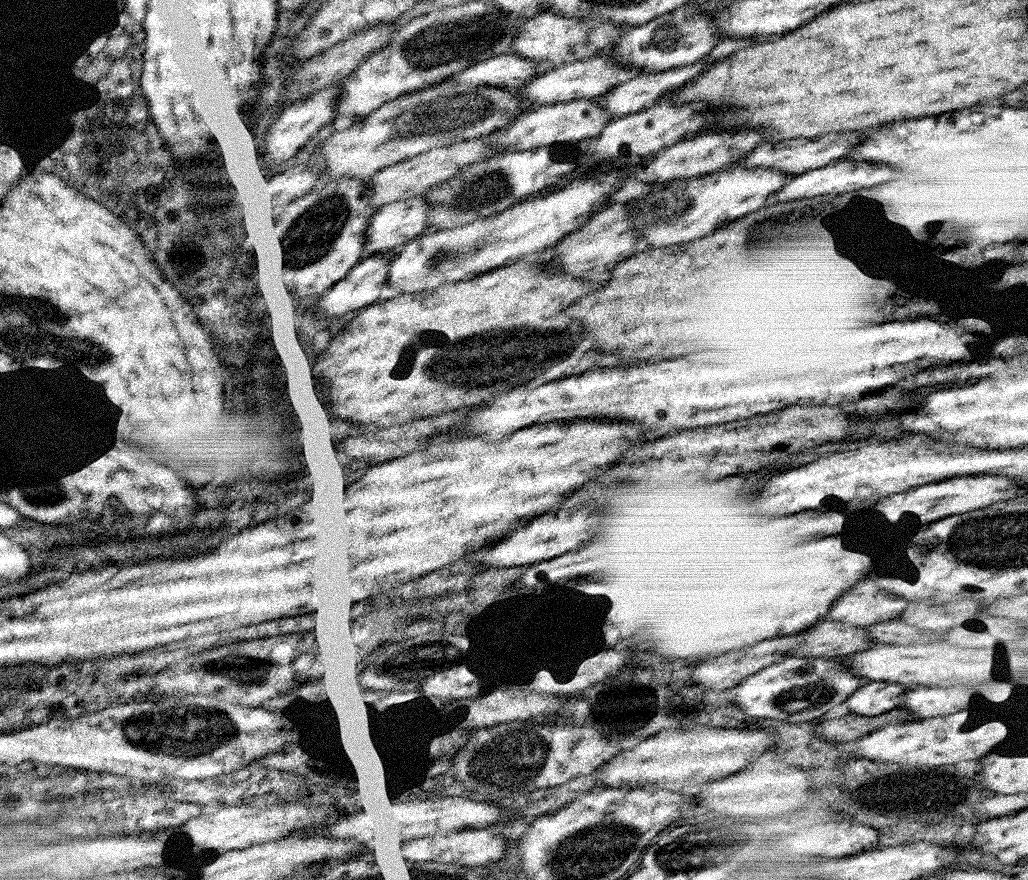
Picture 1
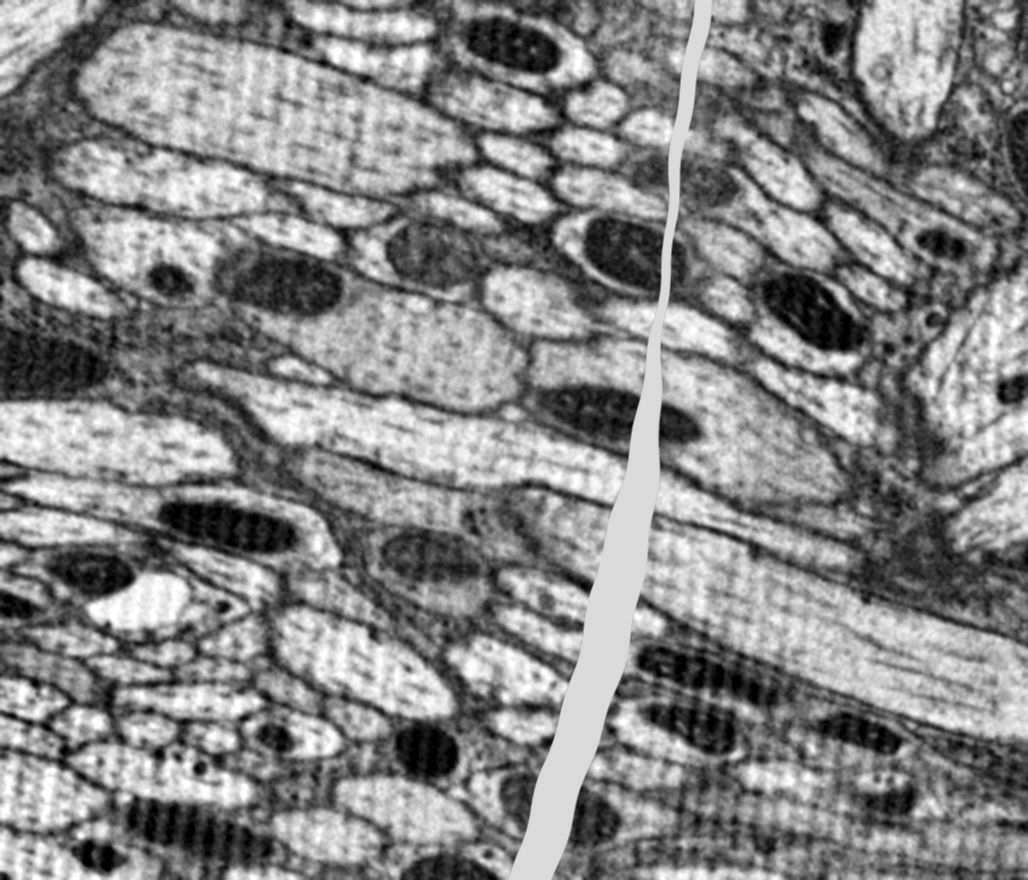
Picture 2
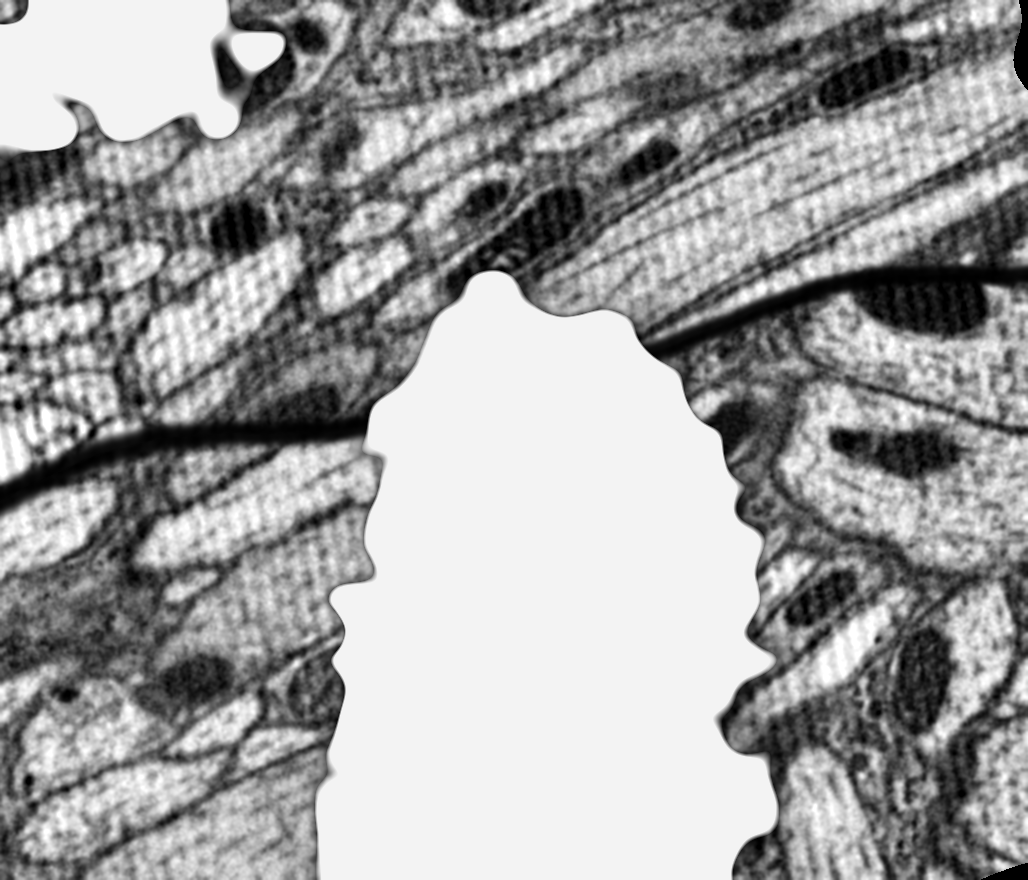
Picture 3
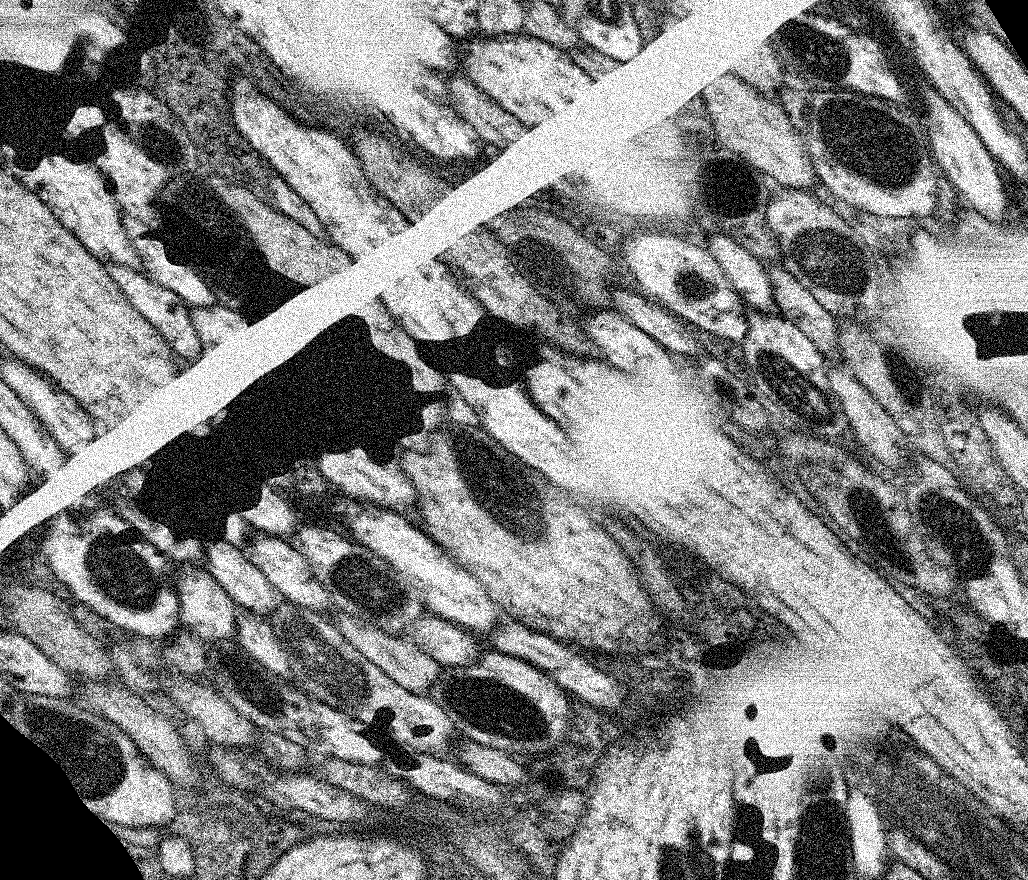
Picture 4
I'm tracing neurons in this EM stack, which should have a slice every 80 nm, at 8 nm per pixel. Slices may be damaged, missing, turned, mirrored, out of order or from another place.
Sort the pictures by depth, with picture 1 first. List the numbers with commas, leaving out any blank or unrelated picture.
1, 4, 2, 3

